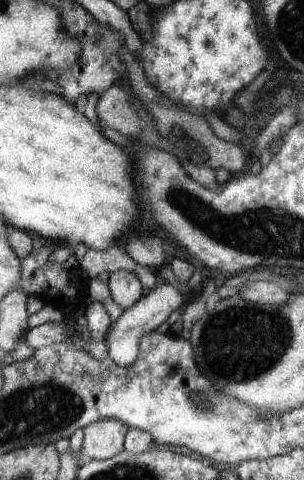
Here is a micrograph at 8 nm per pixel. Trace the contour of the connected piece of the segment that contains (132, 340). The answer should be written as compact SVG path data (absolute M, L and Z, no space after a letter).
M160 281L156 288L148 292L146 296L142 296L134 306L125 308L122 316L116 322L112 322L112 325L110 324L111 331L105 336L109 358L122 368L132 366L140 352L140 340L144 338L144 334L154 332L162 322L166 322L174 310L183 310L184 302L186 302L186 295L180 294L176 286Z

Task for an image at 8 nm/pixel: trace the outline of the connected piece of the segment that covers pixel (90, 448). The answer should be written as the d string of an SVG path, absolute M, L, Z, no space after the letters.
M104 418L83 428L82 454L90 461L108 460L125 450L128 426L116 418Z

